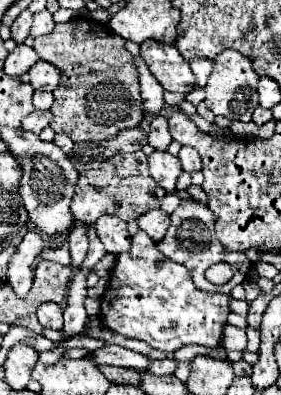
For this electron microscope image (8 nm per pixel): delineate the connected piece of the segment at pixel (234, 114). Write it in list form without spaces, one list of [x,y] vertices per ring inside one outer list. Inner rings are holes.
[[[227,49],[215,57],[213,71],[207,79],[207,85],[203,87],[205,89],[205,105],[215,115],[223,115],[223,117],[229,117],[231,121],[237,119],[237,121],[247,123],[247,121],[251,121],[253,109],[259,105],[257,103],[257,81],[259,81],[259,77],[253,71],[251,61],[247,61],[247,57],[243,57],[241,53]]]

